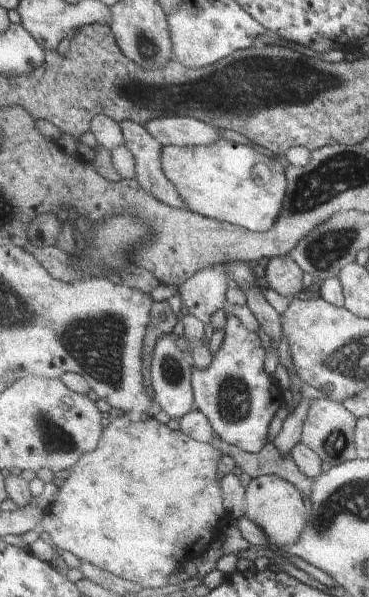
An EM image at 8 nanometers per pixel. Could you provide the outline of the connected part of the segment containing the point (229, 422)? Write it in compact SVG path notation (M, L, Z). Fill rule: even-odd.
M231 314L226 316L224 331L223 342L214 355L212 365L206 369L193 368L191 384L195 402L221 440L257 454L267 444L274 415L286 405L282 394L284 389L264 369L266 349L256 332L248 331L244 323Z

